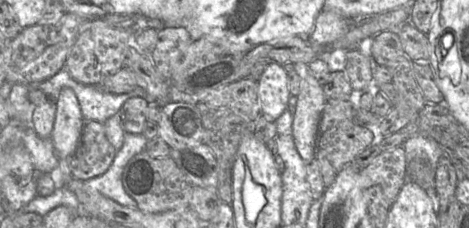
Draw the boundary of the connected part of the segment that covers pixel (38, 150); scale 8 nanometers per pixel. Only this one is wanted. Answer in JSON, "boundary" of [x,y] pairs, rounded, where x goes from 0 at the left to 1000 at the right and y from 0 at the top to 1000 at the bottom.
{"boundary":[[[49,566],[47,636],[62,667],[81,763],[111,754],[124,732],[124,684],[109,605],[87,605],[72,566]]]}

